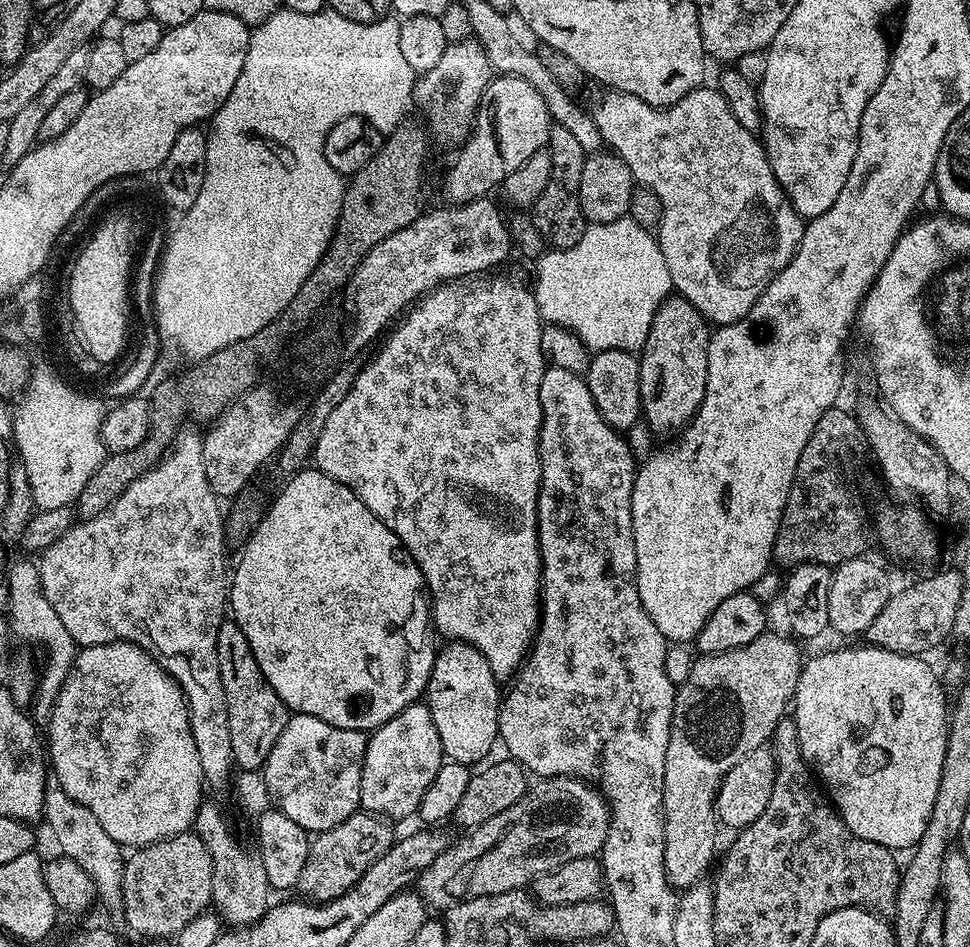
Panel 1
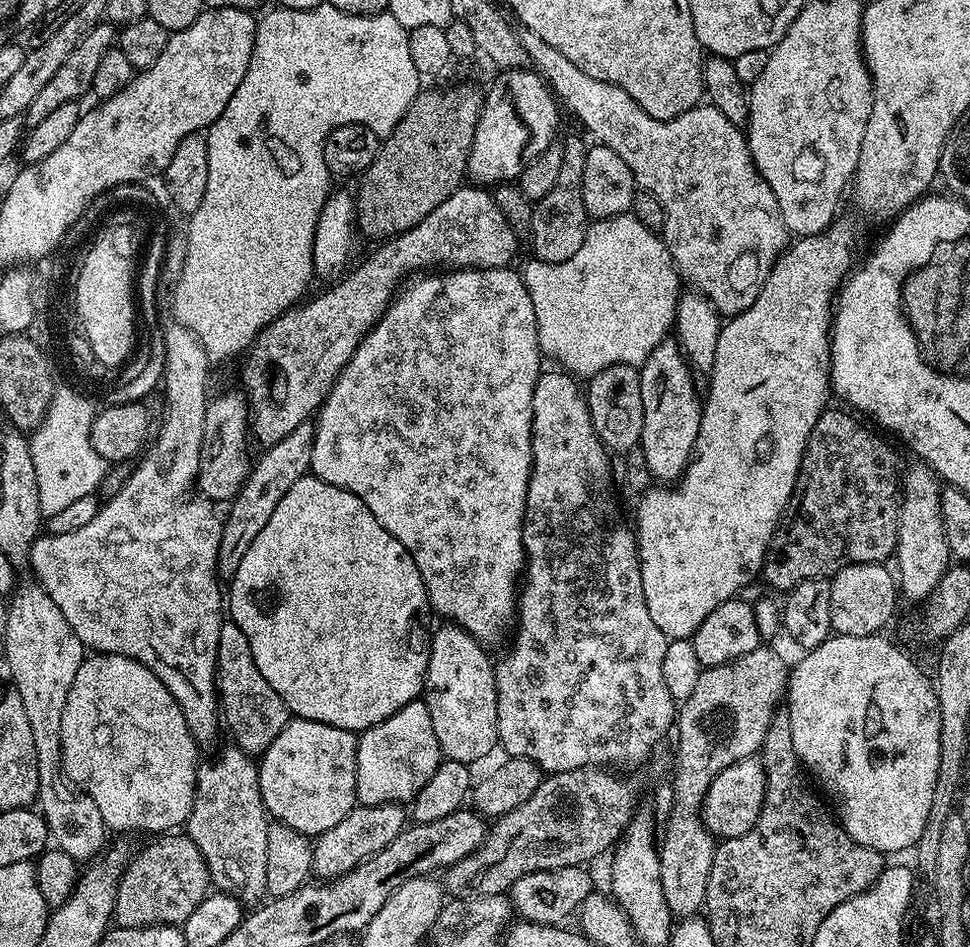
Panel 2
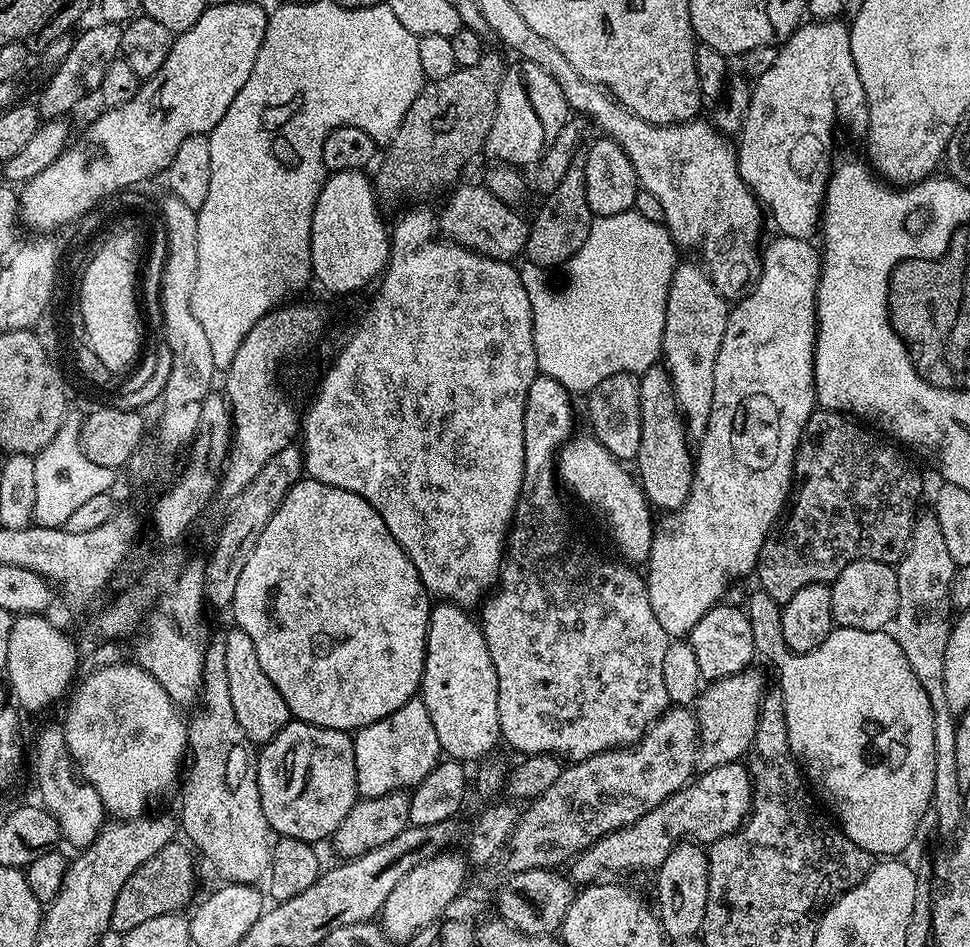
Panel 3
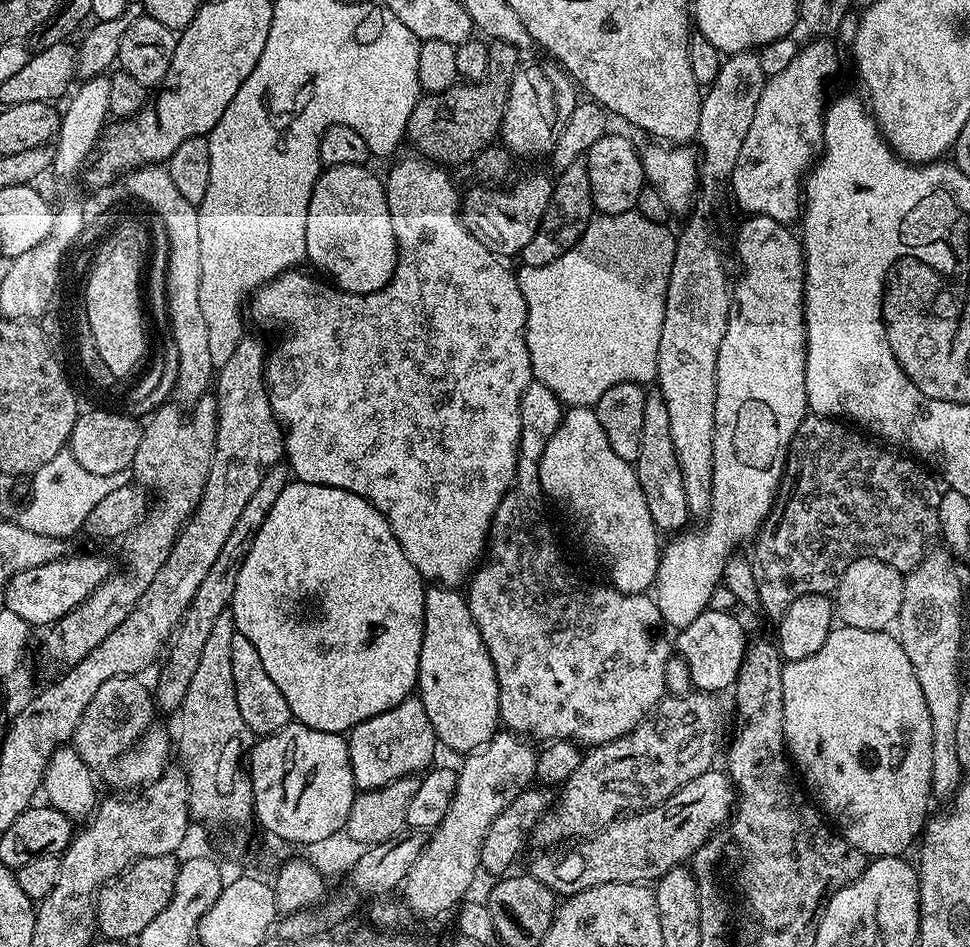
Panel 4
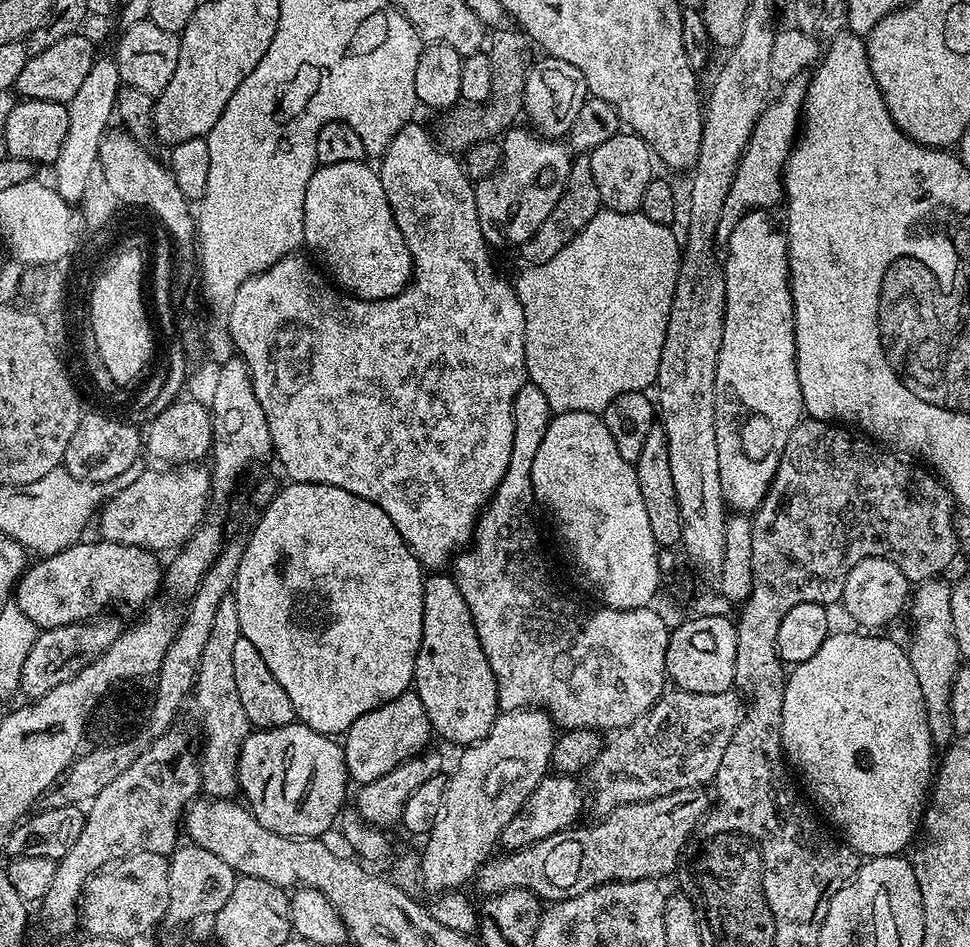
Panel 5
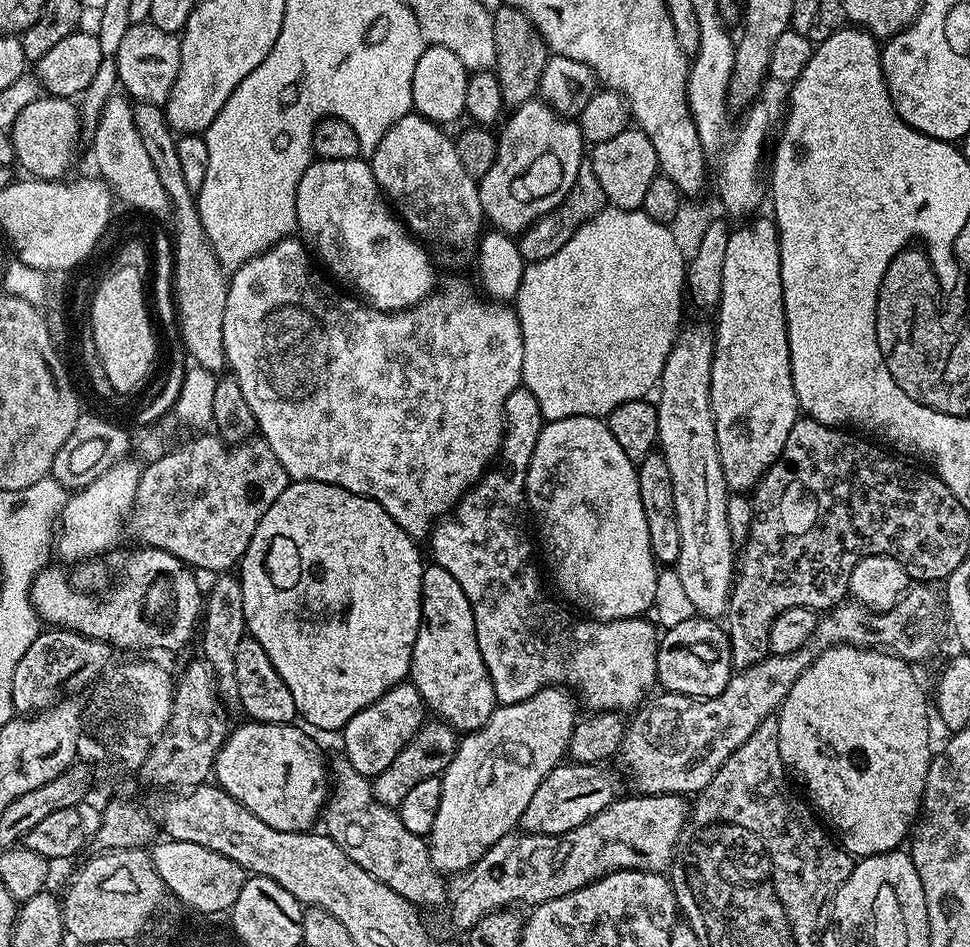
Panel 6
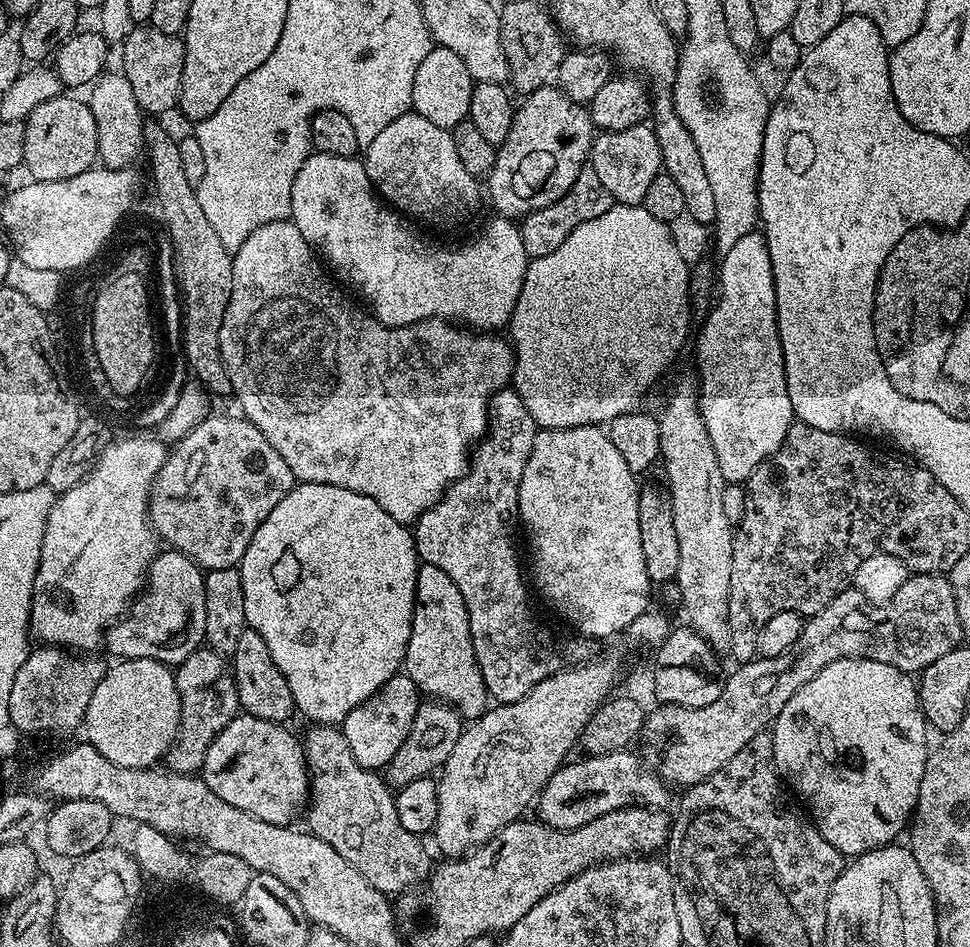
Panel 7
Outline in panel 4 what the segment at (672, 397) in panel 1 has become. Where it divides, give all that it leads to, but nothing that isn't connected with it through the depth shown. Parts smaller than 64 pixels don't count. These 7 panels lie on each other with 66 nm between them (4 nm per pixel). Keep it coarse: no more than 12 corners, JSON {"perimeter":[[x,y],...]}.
{"perimeter":[[659,394],[645,398],[634,467],[661,533],[690,517],[670,414]]}

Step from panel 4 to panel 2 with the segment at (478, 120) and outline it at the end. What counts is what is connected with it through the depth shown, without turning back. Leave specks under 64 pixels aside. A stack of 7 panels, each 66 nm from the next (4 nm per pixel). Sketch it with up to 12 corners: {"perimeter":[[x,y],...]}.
{"perimeter":[[425,87],[354,188],[361,237],[462,187],[484,92]]}

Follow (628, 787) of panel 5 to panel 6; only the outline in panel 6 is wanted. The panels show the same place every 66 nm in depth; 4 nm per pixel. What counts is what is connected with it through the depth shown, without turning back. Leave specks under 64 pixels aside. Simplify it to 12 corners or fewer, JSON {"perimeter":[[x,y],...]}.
{"perimeter":[[942,596],[841,602],[808,645],[714,698],[661,691],[618,760],[637,793],[699,794],[837,644],[909,662],[936,648]]}

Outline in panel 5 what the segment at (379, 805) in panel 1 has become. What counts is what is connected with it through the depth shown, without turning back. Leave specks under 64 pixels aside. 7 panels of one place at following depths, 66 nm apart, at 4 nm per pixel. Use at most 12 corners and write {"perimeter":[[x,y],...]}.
{"perimeter":[[415,690],[362,714],[342,736],[357,785],[433,739]]}

